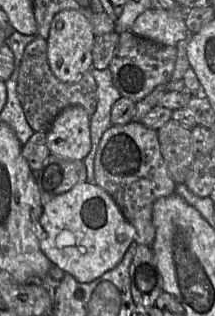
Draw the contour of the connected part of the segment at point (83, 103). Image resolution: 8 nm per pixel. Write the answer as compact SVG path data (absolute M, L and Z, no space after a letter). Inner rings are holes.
M36 36L24 50L17 80L17 94L25 118L34 132L47 132L58 114L70 106L82 107L91 118L98 103L98 87L90 70L86 71L81 79L75 83L61 82L53 74L49 65L47 40L40 36Z

